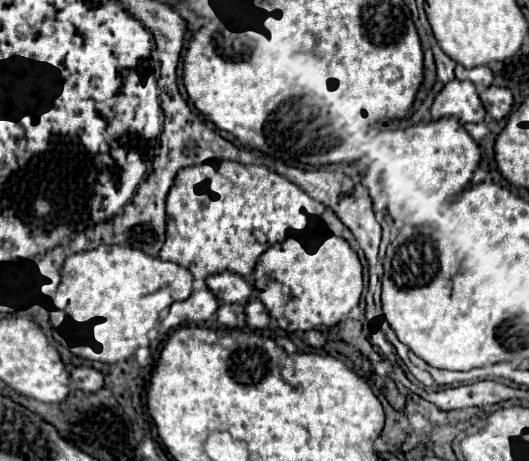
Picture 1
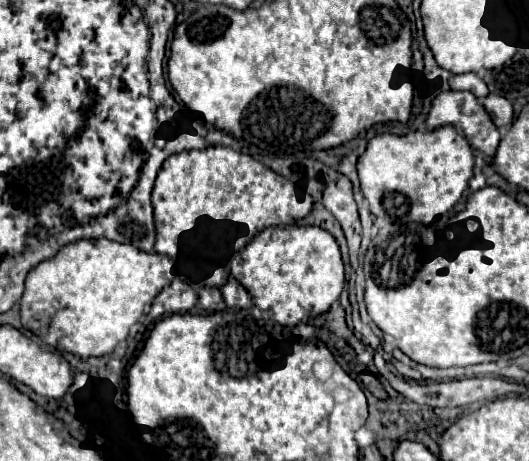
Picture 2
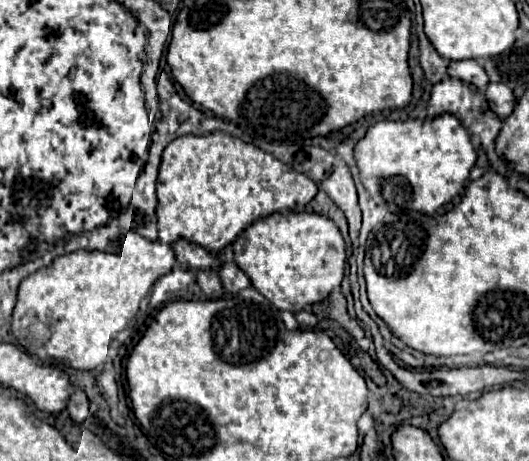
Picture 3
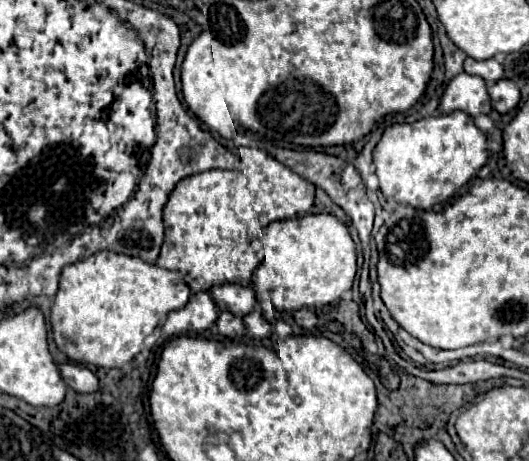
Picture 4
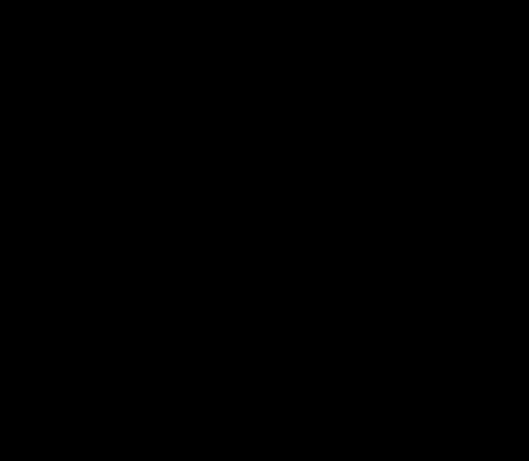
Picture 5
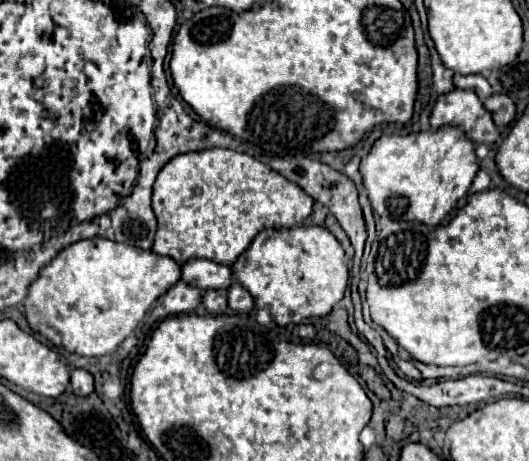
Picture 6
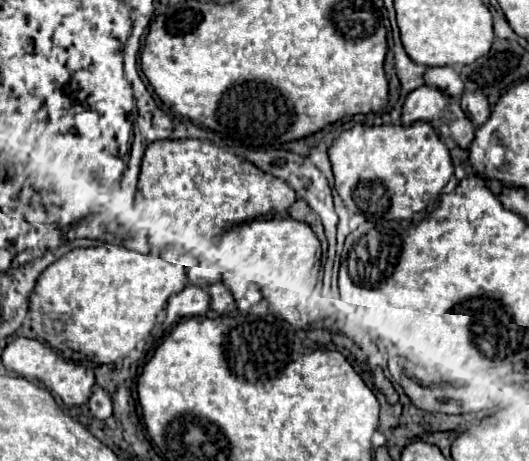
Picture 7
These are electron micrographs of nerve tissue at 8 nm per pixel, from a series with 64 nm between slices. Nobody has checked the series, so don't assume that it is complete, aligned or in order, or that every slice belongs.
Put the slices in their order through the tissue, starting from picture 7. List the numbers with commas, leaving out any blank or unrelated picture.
7, 3, 2, 6, 1, 4

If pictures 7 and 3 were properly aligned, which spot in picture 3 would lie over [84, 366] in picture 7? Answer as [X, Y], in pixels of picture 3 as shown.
[62, 373]

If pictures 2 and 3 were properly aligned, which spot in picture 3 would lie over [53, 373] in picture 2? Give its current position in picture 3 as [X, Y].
[50, 386]

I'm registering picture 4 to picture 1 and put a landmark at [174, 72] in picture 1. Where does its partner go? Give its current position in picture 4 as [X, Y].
[170, 78]

